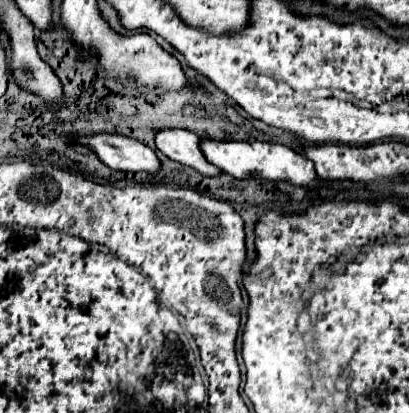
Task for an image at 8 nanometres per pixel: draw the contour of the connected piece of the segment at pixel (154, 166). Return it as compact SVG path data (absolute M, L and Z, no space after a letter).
M97 134L97 136L83 136L81 144L87 144L99 156L99 160L113 170L145 172L145 174L161 172L161 160L155 156L155 150L133 138L115 134Z

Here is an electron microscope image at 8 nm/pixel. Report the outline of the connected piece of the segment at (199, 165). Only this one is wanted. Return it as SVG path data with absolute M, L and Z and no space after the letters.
M181 128L161 130L155 136L155 144L167 158L181 162L183 166L189 166L189 168L201 172L203 176L221 176L223 174L221 168L217 168L215 164L209 164L209 160L205 158L205 154L201 150L201 138L197 138L197 134L193 134L189 130L181 130Z

